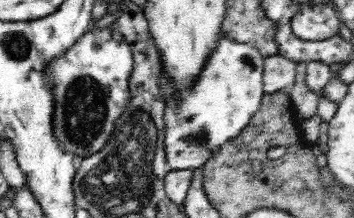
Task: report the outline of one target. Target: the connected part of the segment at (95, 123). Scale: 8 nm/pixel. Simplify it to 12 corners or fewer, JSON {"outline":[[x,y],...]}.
{"outline":[[92,26],[48,73],[54,130],[77,160],[129,103],[133,56]]}

